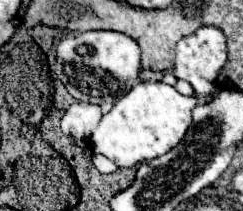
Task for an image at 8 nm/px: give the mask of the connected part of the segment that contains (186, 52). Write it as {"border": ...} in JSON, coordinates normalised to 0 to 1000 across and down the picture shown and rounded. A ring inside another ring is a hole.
{"border":[[[827,128],[794,166],[753,175],[720,223],[720,318],[712,355],[728,374],[753,374],[786,393],[802,460],[860,460],[885,431],[885,374],[909,336],[909,318],[934,289],[934,213],[926,166],[893,128]]]}

